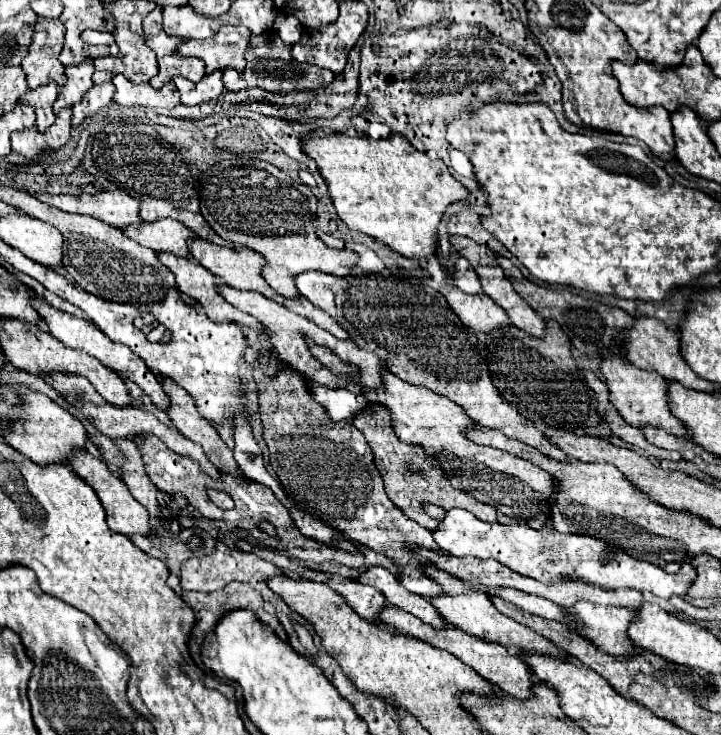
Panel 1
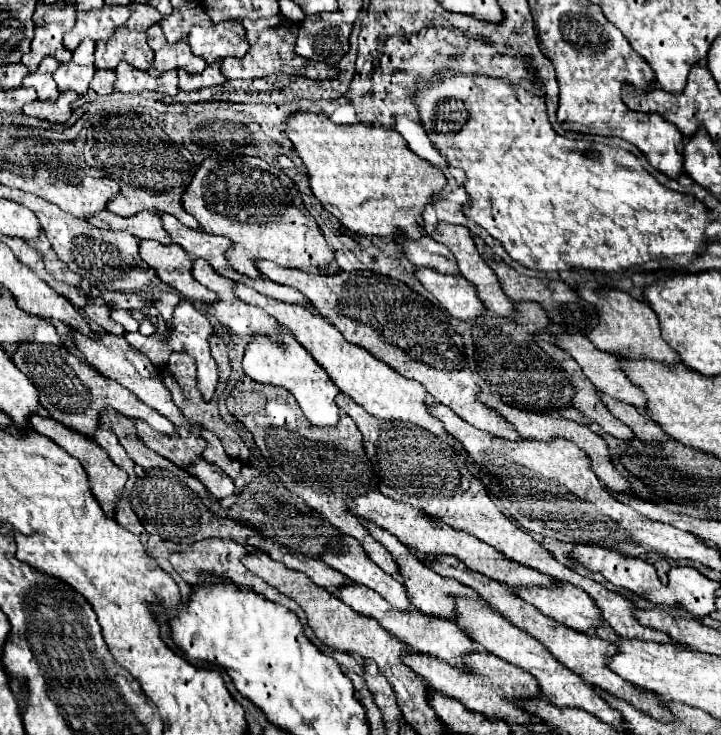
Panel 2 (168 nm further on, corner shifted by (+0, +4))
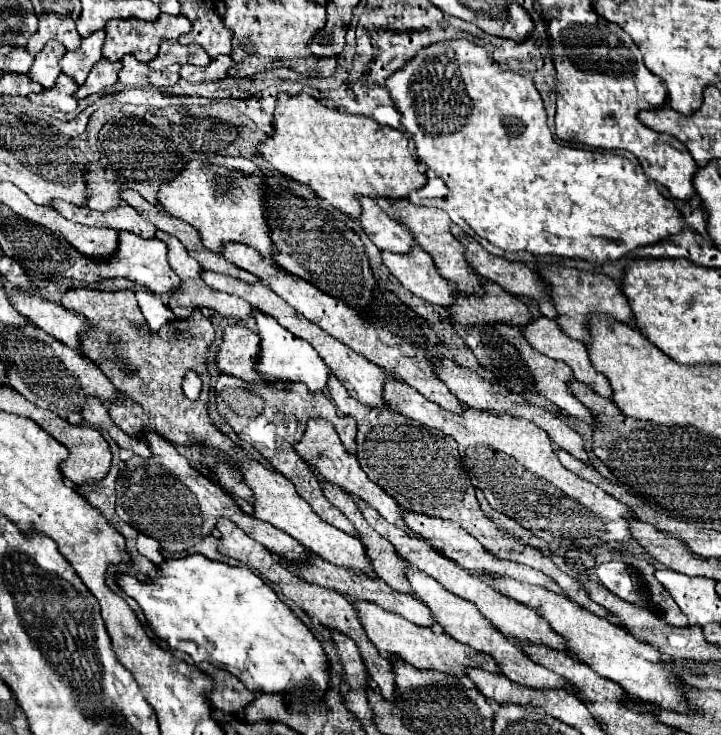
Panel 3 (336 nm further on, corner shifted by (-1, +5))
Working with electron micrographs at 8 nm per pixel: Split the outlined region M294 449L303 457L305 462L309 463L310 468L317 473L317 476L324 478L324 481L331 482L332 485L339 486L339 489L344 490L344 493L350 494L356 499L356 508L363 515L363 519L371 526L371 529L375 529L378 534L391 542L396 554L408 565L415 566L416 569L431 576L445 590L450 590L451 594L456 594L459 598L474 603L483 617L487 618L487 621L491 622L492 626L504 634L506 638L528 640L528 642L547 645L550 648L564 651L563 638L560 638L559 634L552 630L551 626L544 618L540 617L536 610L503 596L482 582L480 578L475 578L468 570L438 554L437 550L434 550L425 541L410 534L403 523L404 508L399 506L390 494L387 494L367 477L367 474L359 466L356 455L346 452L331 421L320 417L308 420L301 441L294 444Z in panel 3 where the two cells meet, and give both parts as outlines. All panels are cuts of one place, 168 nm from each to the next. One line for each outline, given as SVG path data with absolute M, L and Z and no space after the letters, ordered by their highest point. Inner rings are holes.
M320 417L308 420L301 441L294 444L294 449L303 457L305 462L309 463L310 468L317 473L317 476L324 478L324 481L331 482L332 485L339 486L339 489L344 490L344 493L350 494L354 499L367 502L371 509L375 509L380 517L387 520L387 523L401 526L408 531L405 523L403 523L404 508L399 506L390 494L387 494L379 485L367 477L367 474L359 466L356 455L346 452L331 421Z
M356 499L356 508L363 515L363 519L371 526L371 529L375 529L378 534L381 534L388 542L391 542L396 554L401 559L406 561L408 565L415 566L416 569L431 576L445 590L450 590L451 594L456 594L459 598L474 603L478 607L479 612L483 614L483 617L487 618L487 621L491 622L492 626L496 630L499 630L501 634L504 634L506 638L528 640L528 642L539 643L564 651L563 638L560 638L559 634L552 630L551 626L549 626L544 618L540 617L540 614L536 610L532 610L528 606L515 602L515 600L511 600L507 596L503 596L503 594L500 594L500 592L482 582L480 578L475 578L468 570L461 568L457 563L438 554L437 550L434 550L433 547L426 544L422 539L416 538L410 532L401 528L401 526L387 523L387 520L380 517L375 509L371 509L371 506L368 506L367 502Z

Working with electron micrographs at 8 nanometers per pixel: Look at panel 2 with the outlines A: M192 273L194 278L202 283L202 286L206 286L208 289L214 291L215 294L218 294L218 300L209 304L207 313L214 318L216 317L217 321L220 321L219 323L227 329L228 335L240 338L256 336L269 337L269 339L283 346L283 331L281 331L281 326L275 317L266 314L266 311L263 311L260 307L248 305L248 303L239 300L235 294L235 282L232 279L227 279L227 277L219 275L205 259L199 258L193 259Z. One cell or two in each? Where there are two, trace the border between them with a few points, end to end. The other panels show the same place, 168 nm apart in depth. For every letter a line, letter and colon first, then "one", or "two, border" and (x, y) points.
A: one

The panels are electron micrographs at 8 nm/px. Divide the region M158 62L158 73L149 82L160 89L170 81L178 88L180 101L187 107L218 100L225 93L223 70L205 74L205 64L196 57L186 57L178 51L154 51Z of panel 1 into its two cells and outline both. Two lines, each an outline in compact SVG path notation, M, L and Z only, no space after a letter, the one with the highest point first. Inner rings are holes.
M154 51L158 62L158 73L149 82L151 87L160 89L172 82L176 76L185 77L193 83L205 77L205 64L196 57L186 57L178 51Z
M216 70L210 75L205 74L205 77L196 83L182 76L176 76L173 83L178 88L181 103L187 107L193 107L222 98L222 94L226 91L222 77L223 70Z

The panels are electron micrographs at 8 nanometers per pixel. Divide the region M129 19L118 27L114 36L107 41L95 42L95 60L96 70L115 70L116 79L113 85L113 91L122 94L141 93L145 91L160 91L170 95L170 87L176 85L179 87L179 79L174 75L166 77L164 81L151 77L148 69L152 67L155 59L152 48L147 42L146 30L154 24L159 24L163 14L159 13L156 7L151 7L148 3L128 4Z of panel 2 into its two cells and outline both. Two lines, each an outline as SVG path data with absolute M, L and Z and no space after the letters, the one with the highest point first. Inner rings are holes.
M132 3L128 4L127 8L129 8L129 19L118 27L114 36L107 41L95 42L94 65L96 70L115 70L121 61L127 61L129 65L140 71L148 72L148 69L152 67L155 56L152 48L148 45L146 30L154 24L159 24L163 14L148 3Z
M121 61L115 69L116 79L113 85L113 91L122 94L141 93L145 91L160 91L170 95L170 87L176 85L179 87L179 79L174 75L166 77L164 81L158 78L151 77L147 71L140 71L127 61Z

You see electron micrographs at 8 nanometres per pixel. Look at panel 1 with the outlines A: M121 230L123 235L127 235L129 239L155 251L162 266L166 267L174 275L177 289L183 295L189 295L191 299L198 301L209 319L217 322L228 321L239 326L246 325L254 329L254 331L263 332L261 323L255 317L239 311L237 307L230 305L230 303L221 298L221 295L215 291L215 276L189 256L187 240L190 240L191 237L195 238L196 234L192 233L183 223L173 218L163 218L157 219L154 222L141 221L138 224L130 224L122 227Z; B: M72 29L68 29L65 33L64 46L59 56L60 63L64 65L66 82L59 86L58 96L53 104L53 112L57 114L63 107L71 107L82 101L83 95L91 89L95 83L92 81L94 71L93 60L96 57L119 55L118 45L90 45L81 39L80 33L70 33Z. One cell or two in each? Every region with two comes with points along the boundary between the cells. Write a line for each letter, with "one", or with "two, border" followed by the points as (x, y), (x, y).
A: two, border (156, 253), (166, 251), (178, 256), (189, 257)
B: two, border (93, 59), (87, 57), (65, 68)

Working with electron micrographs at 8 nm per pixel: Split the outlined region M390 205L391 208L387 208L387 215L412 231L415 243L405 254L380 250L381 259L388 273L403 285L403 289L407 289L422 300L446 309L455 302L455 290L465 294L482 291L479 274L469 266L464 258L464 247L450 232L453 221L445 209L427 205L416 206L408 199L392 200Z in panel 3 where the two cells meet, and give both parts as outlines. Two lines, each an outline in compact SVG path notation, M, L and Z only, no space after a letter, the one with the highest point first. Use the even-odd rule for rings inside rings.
M408 199L392 200L390 205L391 208L387 208L387 215L402 226L406 226L407 230L412 231L414 243L431 256L436 270L439 271L442 278L447 279L456 291L465 294L475 294L482 291L479 274L476 274L475 269L469 266L464 258L464 247L450 232L450 225L453 221L450 220L450 215L445 209L427 205L416 206L411 204Z
M419 245L405 254L380 250L384 266L412 295L442 308L455 302L455 288L436 270L433 259Z

